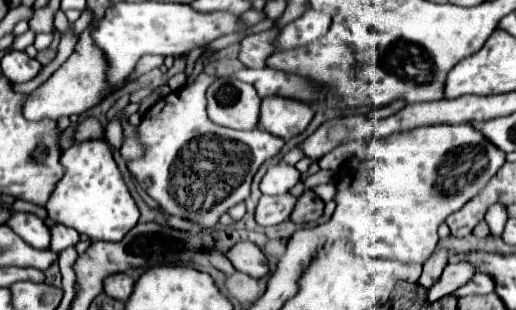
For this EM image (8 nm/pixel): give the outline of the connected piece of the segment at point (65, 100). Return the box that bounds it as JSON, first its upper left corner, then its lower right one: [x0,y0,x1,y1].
[23,29,109,121]

